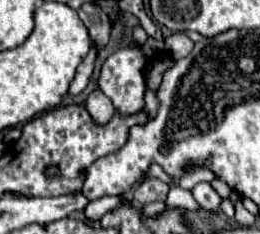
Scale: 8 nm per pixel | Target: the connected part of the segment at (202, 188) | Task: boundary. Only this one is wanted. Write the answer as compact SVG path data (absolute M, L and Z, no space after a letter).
M201 182L197 184L193 190L193 198L197 200L197 204L207 210L207 212L217 212L221 206L221 196L211 188L209 182Z

